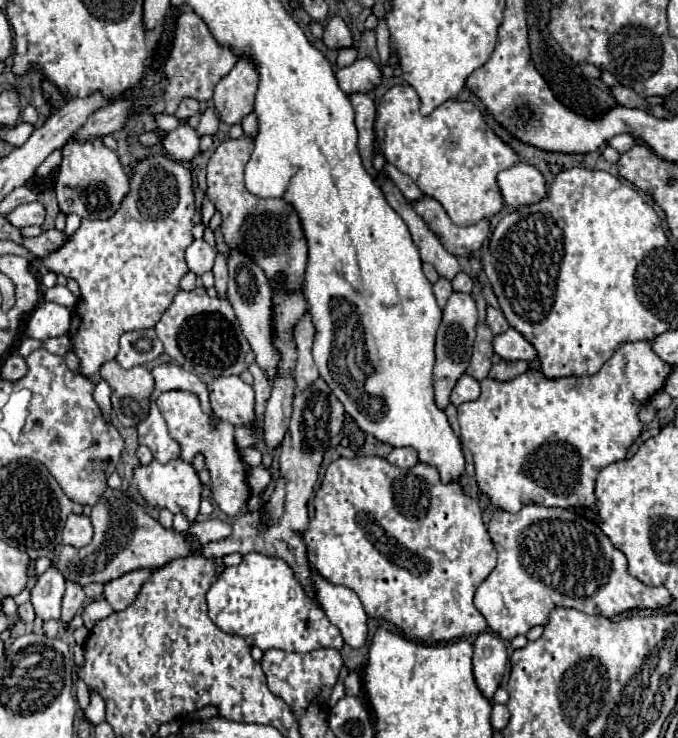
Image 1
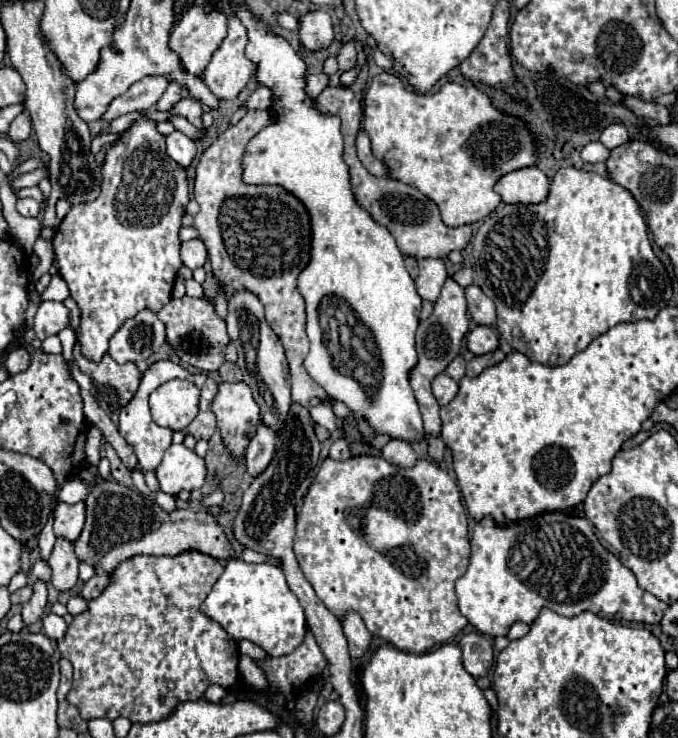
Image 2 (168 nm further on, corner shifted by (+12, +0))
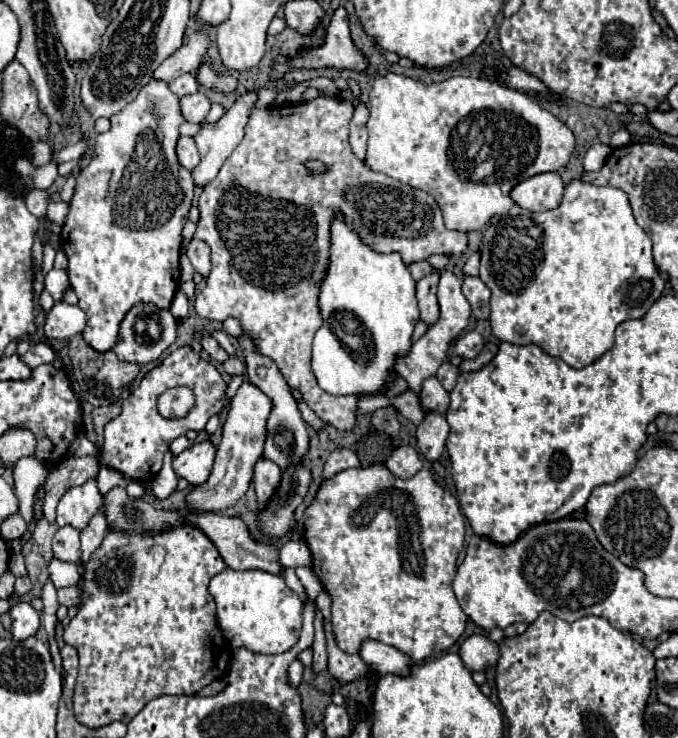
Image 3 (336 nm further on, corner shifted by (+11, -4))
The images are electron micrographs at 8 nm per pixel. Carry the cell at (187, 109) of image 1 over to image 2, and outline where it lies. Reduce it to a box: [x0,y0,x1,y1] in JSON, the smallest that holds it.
[156,80,182,110]

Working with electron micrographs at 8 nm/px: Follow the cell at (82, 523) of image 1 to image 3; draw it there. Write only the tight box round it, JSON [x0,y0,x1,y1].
[57,480,101,530]

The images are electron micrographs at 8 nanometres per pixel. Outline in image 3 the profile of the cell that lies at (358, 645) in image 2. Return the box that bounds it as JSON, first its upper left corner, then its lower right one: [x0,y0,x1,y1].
[359,640,411,674]

